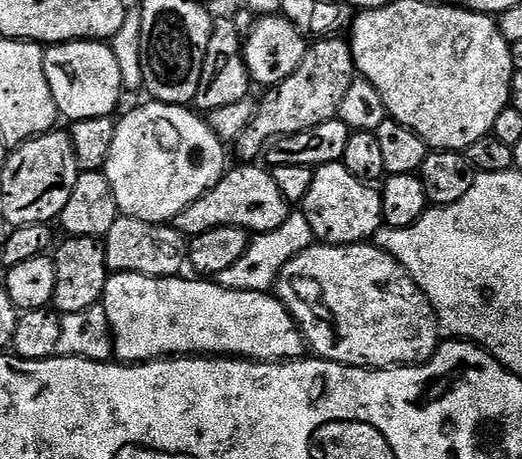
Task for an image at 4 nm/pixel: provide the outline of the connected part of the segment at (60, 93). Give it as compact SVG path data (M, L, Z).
M100 40L57 42L45 49L44 67L57 111L63 117L65 114L69 123L110 118L117 113L115 110L120 102L120 90L125 89L125 84L122 68L118 68L118 60L111 45Z

